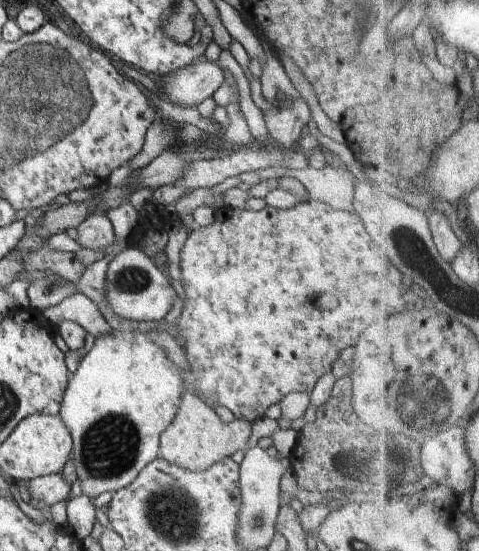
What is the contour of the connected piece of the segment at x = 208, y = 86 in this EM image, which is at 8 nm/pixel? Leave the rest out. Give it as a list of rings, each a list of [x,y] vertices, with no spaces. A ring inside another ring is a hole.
[[[209,60],[197,61],[157,79],[158,87],[163,87],[171,103],[196,109],[199,103],[217,91],[224,81],[223,74],[220,67],[211,65]]]

